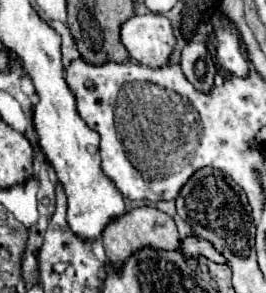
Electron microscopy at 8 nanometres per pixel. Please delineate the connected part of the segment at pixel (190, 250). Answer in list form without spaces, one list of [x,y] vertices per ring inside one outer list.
[[[187,238],[187,240],[183,242],[183,254],[185,254],[187,258],[193,258],[195,254],[201,254],[201,256],[205,256],[205,258],[211,260],[211,262],[227,264],[227,258],[223,258],[209,242],[199,240],[199,238]]]

